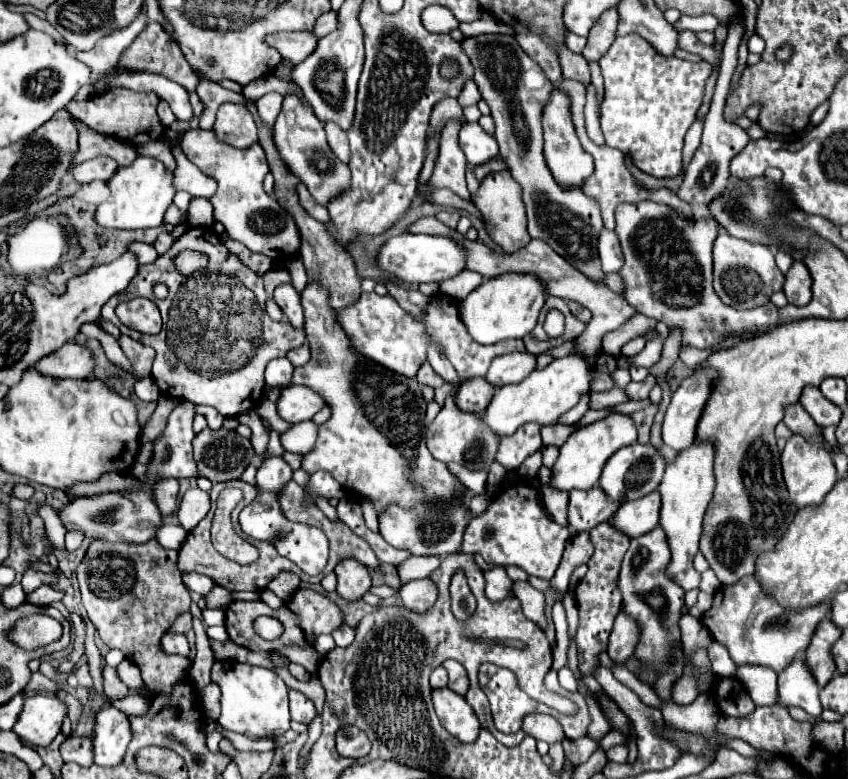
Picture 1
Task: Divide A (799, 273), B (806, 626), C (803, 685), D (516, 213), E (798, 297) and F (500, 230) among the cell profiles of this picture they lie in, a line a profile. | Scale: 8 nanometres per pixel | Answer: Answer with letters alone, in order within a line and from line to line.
A E
B
C
D F

